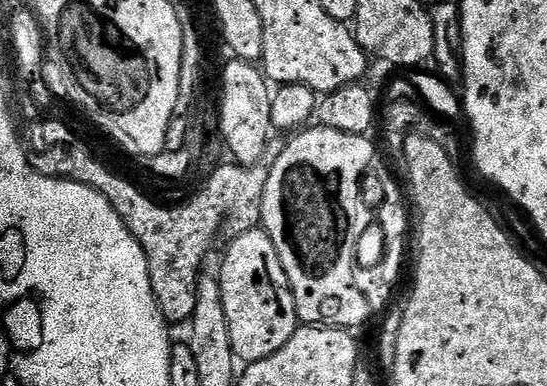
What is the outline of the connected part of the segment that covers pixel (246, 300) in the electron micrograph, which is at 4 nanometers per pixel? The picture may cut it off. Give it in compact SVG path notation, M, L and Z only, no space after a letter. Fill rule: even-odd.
M254 228L243 232L239 237L232 239L228 245L229 247L225 250L225 259L221 262L219 295L225 313L226 326L229 329L230 348L233 349L234 359L241 361L242 358L242 363L245 364L258 362L277 352L296 332L299 325L298 303L290 289L288 276L281 270L273 242L264 229Z

